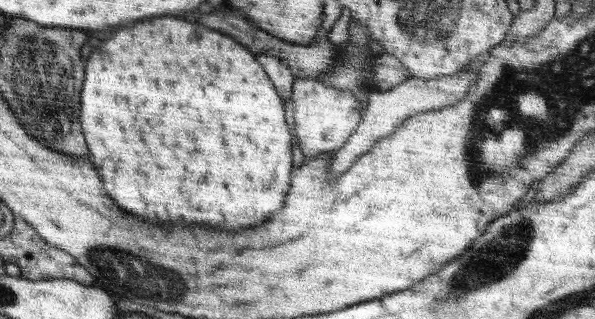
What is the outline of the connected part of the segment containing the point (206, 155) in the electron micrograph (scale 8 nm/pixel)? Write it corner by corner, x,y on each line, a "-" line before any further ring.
162,17
156,21
148,21
148,23
138,23
132,29
118,31
108,41
102,41
100,47
96,47
94,53
90,55
90,59
86,61
86,79
84,79
80,103
82,103
80,123
82,123
82,131
86,137
88,149
92,151
90,153
92,163
98,169
98,173
106,173
106,175
100,175
100,179
104,181
104,189
116,201
116,205
122,207
124,211
144,217
152,225
206,223
220,231
238,231
238,229
254,227
254,225
268,221
276,211
280,211
284,207
284,197
290,189
292,135
290,135
290,129
284,119
282,99
276,95
268,75
264,73
260,63
254,59
254,55
246,47
236,43
234,39
230,39
218,31
206,29
202,25
176,19
176,17

